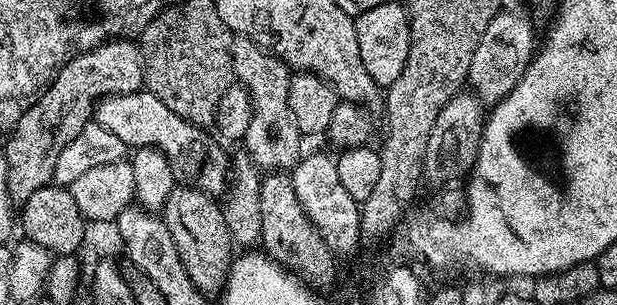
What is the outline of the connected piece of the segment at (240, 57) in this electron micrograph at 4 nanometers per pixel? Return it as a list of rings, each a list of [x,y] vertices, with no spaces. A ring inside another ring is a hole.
[[[236,36],[233,47],[233,71],[235,80],[249,91],[249,99],[253,103],[253,119],[249,119],[249,131],[245,131],[242,144],[260,170],[290,171],[299,162],[304,152],[304,134],[299,132],[293,119],[293,111],[289,111],[289,83],[292,70],[279,57],[275,57],[255,41],[247,37]]]

